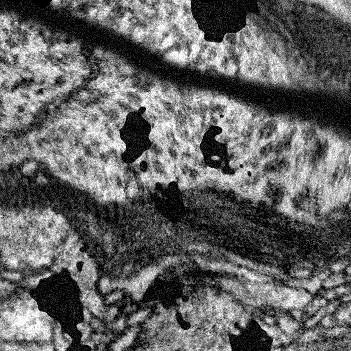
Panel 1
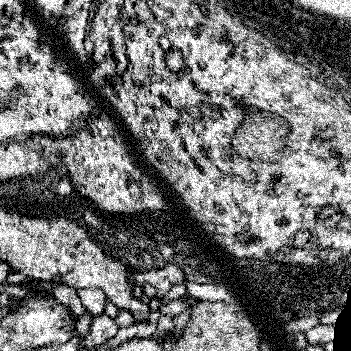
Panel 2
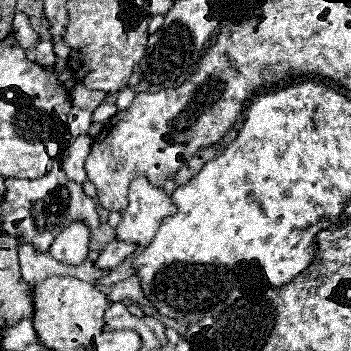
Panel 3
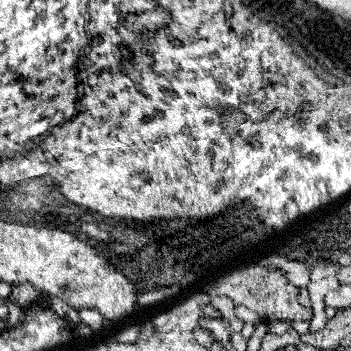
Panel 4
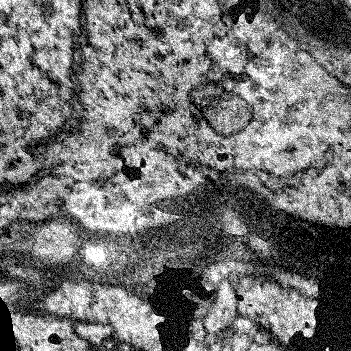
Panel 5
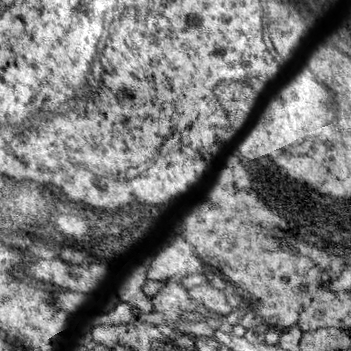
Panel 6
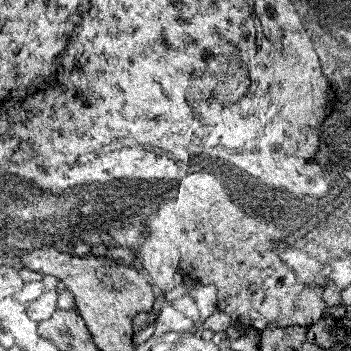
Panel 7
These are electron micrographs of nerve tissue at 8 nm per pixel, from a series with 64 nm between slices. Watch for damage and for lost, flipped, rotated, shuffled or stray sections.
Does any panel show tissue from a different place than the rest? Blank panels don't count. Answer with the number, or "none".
3

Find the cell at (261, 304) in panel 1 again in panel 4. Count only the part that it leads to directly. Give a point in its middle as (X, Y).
(267, 291)

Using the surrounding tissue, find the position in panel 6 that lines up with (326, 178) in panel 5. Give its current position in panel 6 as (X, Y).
(333, 161)

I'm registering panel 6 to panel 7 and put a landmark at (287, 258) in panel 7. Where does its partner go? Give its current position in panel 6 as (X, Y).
(322, 258)

